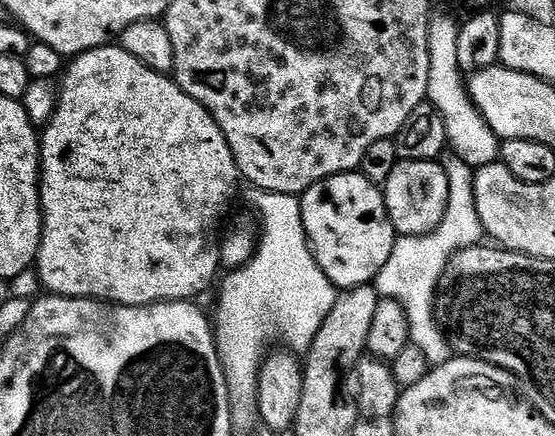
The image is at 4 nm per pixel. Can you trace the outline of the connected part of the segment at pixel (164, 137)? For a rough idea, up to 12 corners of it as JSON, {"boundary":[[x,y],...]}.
{"boundary":[[121,46],[41,132],[39,283],[194,301],[241,184],[221,126]]}

